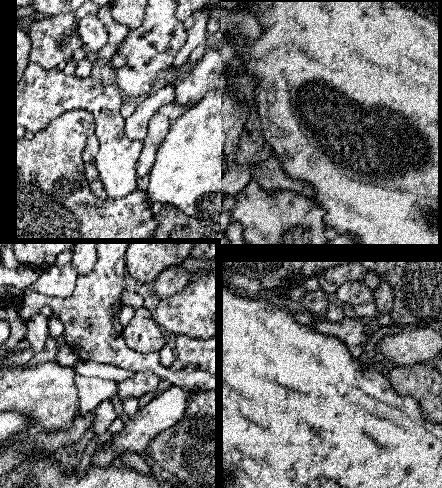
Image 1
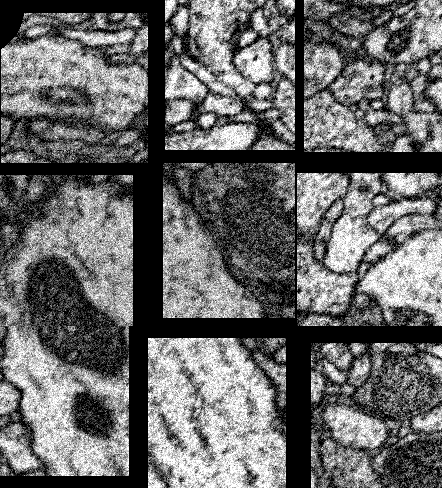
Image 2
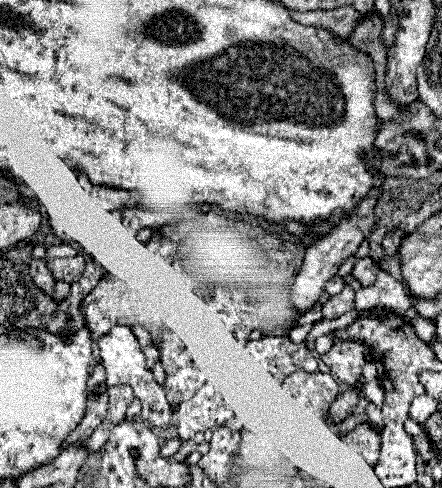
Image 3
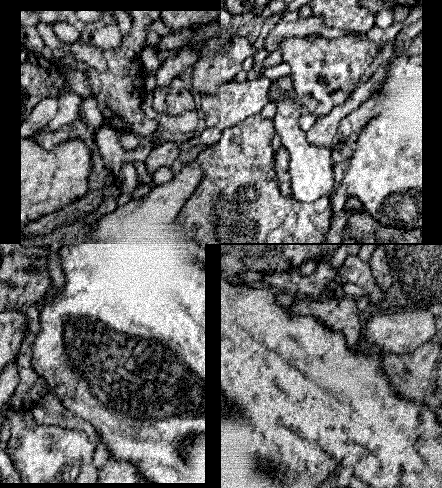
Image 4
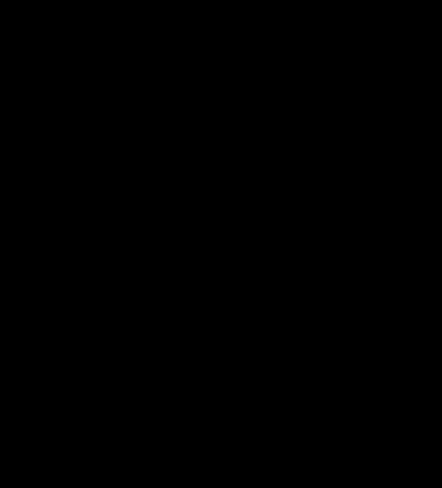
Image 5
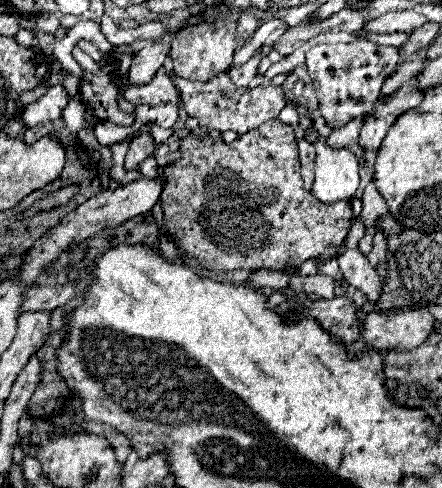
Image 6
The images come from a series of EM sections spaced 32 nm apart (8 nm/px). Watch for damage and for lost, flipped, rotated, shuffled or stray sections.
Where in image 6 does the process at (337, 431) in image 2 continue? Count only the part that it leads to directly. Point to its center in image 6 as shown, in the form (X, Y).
(384, 331)

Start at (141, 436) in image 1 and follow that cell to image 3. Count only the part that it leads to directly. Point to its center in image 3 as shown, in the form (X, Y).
(323, 256)

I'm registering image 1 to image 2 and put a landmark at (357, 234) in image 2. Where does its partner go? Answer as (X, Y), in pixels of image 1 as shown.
(123, 154)

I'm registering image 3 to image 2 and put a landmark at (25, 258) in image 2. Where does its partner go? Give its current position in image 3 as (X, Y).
(359, 99)

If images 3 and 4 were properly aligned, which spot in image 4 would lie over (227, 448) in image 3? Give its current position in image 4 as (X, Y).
(226, 57)

